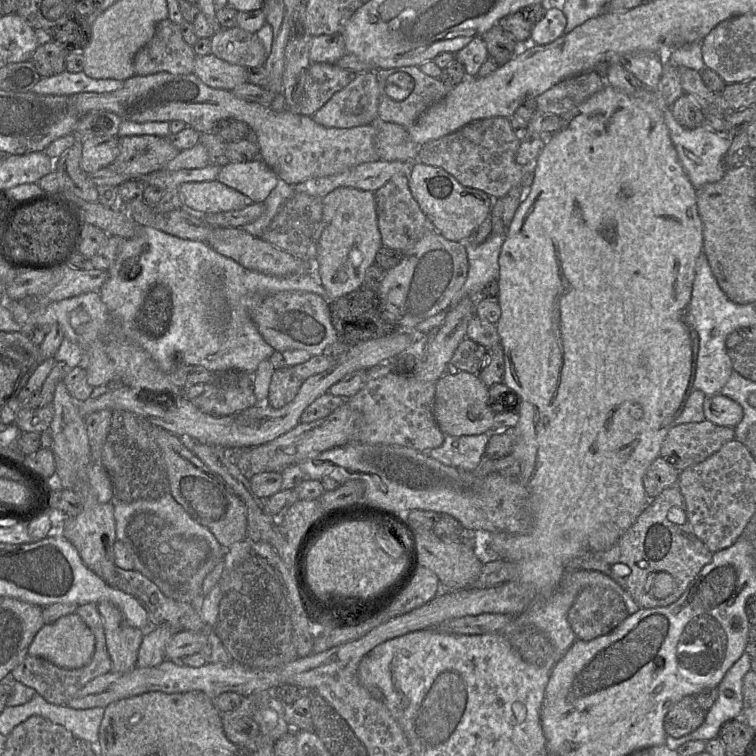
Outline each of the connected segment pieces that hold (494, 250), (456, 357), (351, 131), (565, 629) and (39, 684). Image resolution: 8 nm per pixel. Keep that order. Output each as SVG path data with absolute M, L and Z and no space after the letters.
M490 235L479 245L465 241L468 275L462 289L454 296L452 307L466 297L482 297L483 289L499 277L499 255L506 235Z
M465 338L456 348L446 373L469 372L478 374L484 367L488 349L470 339Z
M160 72L146 76L134 75L124 81L124 86L108 93L83 92L69 96L71 106L79 115L93 110L107 110L116 113L122 119L142 123L151 121L180 120L199 133L213 133L217 122L222 119L234 118L245 122L252 134L246 139L254 139L260 149L260 159L289 185L312 179L333 176L347 171L362 163L379 160L374 139L376 125L368 124L352 128L325 127L313 120L310 116L295 114L291 111L276 112L270 106L263 106L256 102L245 101L236 97L231 91L207 86L194 73L181 75L169 72Z
M568 570L553 593L545 597L538 597L523 613L518 615L523 623L532 625L553 641L560 658L563 655L562 652L578 640L569 623L568 612L579 592L589 586L598 586L615 591L623 599L629 615L635 614L641 609L627 591L602 572L596 570Z
M97 604L79 605L75 614L80 616L95 637L94 653L87 665L77 669L64 669L43 658L27 654L23 661L10 672L10 677L13 680L33 688L45 701L55 705L66 705L88 682L112 670L112 662L106 647L103 620L97 609Z

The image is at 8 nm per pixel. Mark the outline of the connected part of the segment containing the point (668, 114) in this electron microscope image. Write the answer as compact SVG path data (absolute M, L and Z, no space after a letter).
M671 107L665 110L664 119L679 161L692 185L697 189L705 184L721 180L726 172L723 157L732 145L732 137L717 133L706 125L696 129L684 128L675 119Z

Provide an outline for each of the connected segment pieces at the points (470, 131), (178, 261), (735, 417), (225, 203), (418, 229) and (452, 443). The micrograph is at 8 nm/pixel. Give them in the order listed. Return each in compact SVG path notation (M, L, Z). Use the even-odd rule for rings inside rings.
M490 117L471 122L451 134L423 144L417 160L441 167L463 186L481 190L493 199L499 199L521 184L524 167L516 161L520 143L508 118Z
M148 226L139 227L135 237L122 239L117 257L107 272L108 278L99 294L110 310L112 321L130 341L144 349L164 372L174 372L181 365L196 365L213 372L237 369L254 374L259 363L270 359L275 350L262 338L251 319L252 301L284 291L311 292L326 300L325 288L315 272L309 275L275 276L248 270L233 259L216 252L206 242L179 238ZM159 283L163 284L163 289L172 292L174 316L167 332L159 338L152 338L137 327L136 321L143 300L155 284Z
M719 393L706 397L704 414L708 421L716 425L735 428L743 418L743 408Z
M218 180L186 182L178 190L183 206L196 212L227 212L250 205L246 195Z
M394 175L386 184L374 192L378 228L382 245L387 248L405 252L430 231L434 226L421 210L409 188L406 175Z
M490 433L446 436L443 444L426 452L444 465L472 472L478 467L490 440Z

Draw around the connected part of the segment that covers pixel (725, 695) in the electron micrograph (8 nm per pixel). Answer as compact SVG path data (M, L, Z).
M744 654L727 671L718 686L719 695L713 706L707 711L704 722L693 732L674 738L667 735L665 745L677 750L688 741L708 741L718 737L721 726L733 719L740 719L743 713L743 680L751 670L751 656Z

